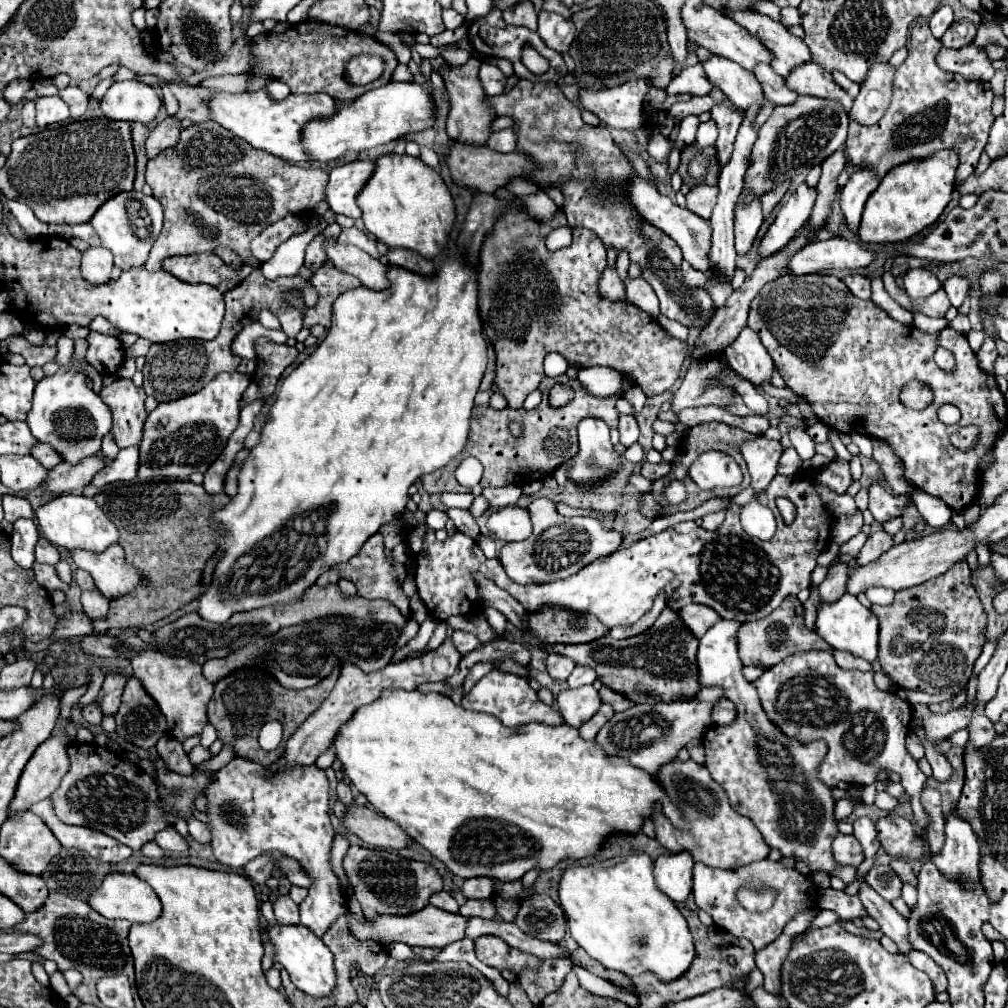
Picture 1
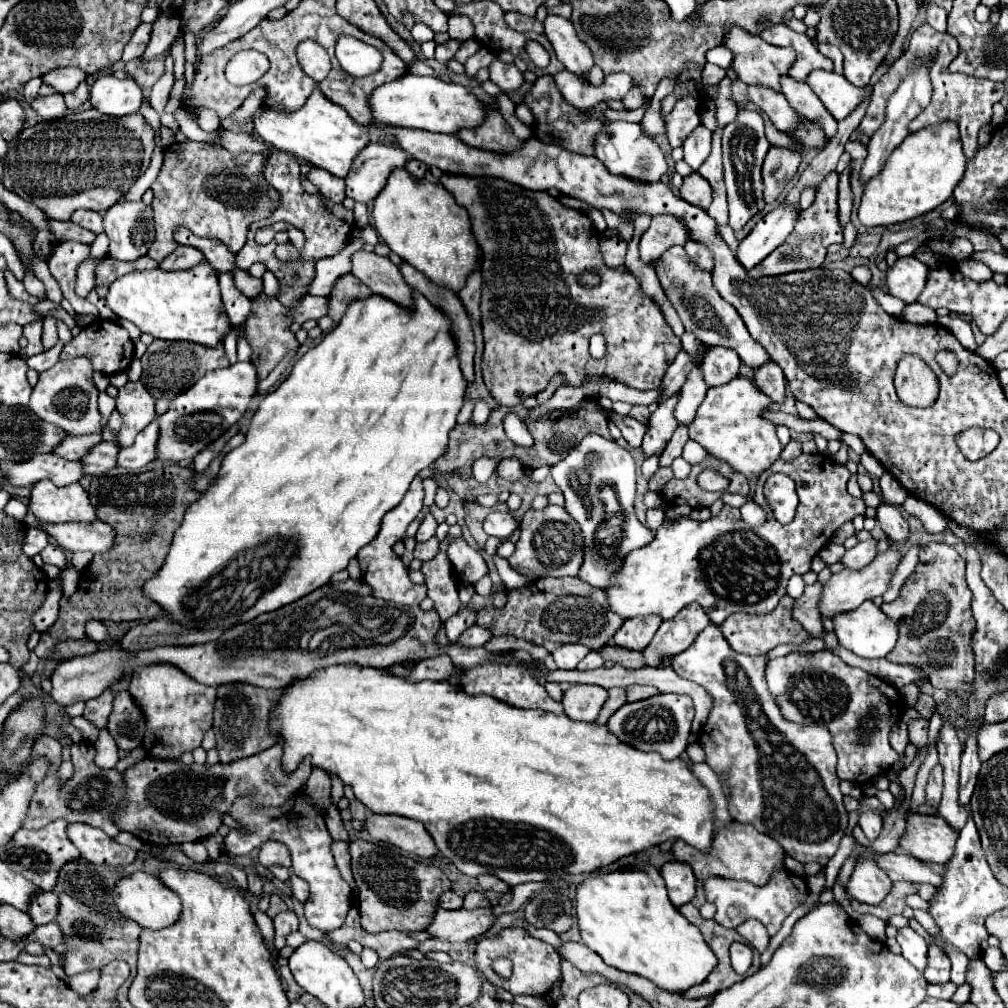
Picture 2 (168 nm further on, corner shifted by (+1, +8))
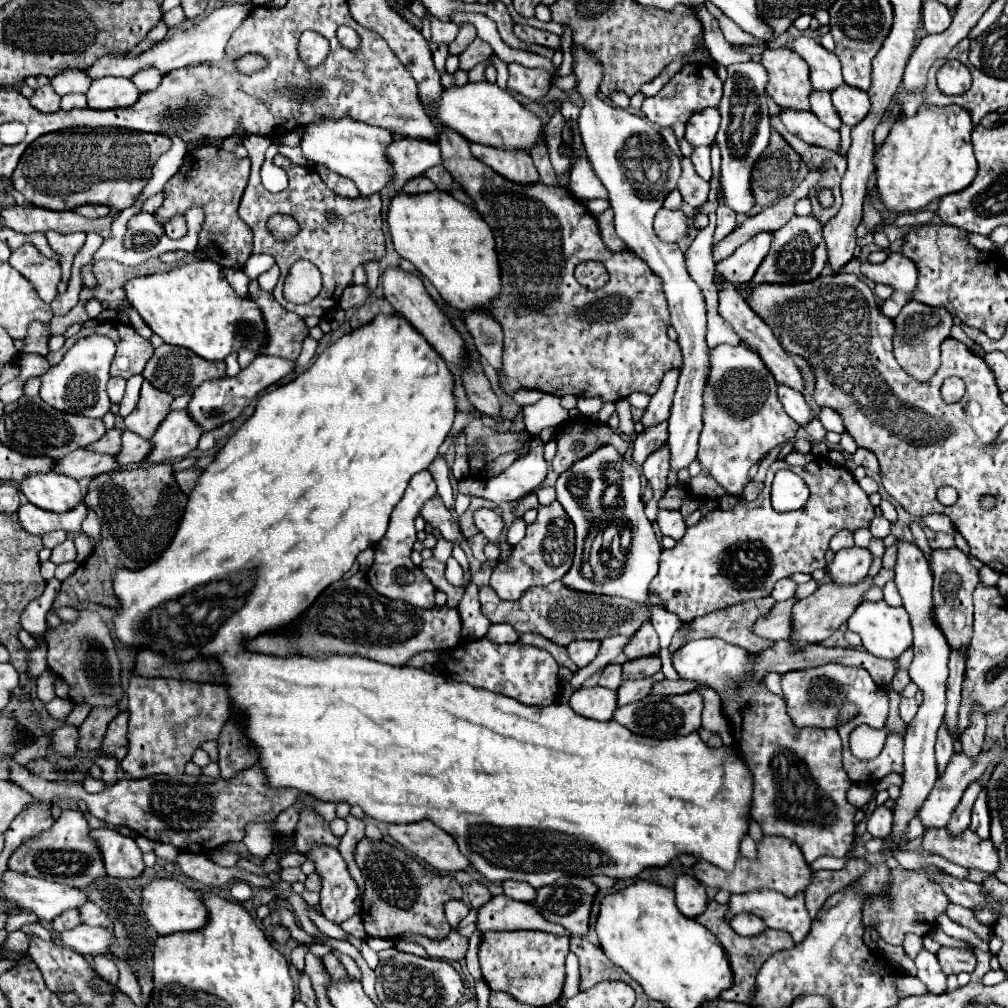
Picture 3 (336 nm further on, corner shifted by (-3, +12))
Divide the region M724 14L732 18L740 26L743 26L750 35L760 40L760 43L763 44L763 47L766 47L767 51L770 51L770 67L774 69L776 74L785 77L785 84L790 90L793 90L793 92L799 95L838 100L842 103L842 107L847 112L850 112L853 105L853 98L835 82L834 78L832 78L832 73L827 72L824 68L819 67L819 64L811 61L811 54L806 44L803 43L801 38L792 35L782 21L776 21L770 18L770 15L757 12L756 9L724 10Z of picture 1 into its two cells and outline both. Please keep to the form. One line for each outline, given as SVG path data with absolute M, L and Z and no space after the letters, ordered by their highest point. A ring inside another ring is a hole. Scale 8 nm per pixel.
M756 9L724 10L724 14L743 26L770 51L769 65L776 74L785 77L791 68L811 61L806 44L801 38L792 35L782 21L776 21L770 18L770 15L757 12Z
M809 61L791 68L785 76L785 84L799 95L838 100L842 103L842 107L850 112L853 98L832 77L832 73Z

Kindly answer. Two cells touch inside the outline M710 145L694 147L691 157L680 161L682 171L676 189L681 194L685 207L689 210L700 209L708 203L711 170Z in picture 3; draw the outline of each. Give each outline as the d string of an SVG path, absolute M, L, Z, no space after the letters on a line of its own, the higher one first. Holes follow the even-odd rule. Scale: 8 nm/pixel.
M710 145L694 147L693 153L691 154L691 162L695 167L695 171L701 179L705 181L711 180L713 170L711 170L711 148Z
M684 157L680 164L682 171L676 189L681 194L685 207L691 206L689 209L691 211L700 209L708 203L710 182L697 175L690 157Z

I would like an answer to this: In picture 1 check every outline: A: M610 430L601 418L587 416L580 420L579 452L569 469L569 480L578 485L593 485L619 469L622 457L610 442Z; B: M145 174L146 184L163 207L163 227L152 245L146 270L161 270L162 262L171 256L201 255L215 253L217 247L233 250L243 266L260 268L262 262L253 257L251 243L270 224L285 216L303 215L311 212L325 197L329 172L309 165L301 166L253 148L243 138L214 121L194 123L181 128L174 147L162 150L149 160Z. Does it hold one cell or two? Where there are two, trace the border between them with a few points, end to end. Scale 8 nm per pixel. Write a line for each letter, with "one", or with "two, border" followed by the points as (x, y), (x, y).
A: one
B: one

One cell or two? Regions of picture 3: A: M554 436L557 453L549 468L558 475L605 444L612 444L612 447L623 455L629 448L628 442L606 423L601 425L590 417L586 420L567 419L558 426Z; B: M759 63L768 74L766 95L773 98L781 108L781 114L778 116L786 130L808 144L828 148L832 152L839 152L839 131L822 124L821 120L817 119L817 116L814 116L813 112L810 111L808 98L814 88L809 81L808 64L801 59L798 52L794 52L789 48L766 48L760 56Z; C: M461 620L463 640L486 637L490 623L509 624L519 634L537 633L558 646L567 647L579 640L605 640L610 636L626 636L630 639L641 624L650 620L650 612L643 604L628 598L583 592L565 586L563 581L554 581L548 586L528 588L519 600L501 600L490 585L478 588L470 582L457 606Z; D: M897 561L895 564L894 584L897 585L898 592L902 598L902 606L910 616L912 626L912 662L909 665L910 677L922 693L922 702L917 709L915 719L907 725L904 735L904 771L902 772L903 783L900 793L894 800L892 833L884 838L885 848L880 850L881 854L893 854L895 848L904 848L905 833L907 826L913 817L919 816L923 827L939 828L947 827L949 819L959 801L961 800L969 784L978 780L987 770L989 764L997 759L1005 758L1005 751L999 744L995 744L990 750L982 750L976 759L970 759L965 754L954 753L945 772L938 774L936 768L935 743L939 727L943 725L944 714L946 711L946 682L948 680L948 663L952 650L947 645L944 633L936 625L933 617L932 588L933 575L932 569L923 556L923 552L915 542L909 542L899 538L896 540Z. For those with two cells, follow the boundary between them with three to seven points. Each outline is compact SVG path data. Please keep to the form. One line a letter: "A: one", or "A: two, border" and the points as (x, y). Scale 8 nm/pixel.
A: one
B: two, border (781, 109), (785, 107), (787, 109), (809, 111)
C: two, border (480, 588), (477, 591), (479, 605), (482, 613), (490, 622)
D: two, border (939, 775), (920, 805), (918, 815)

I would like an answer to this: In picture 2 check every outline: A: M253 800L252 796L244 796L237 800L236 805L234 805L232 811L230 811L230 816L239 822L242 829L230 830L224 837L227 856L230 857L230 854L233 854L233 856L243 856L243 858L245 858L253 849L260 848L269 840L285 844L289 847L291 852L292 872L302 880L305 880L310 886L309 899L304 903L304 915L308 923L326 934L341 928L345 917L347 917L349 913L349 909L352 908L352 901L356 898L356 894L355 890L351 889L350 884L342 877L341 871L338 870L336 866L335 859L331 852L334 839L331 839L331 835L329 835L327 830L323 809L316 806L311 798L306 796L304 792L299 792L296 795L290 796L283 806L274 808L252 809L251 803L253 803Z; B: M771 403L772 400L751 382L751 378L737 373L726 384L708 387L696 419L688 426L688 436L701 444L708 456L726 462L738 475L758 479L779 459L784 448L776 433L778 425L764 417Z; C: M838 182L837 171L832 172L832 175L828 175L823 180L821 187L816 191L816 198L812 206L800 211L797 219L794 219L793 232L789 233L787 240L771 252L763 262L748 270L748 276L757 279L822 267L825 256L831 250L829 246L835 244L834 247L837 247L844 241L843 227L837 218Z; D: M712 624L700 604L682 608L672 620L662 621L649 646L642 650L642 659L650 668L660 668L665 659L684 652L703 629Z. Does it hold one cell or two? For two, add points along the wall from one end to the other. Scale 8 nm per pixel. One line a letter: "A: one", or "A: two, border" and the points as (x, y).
A: one
B: one
C: one
D: one

